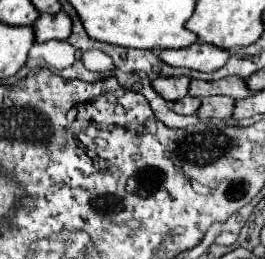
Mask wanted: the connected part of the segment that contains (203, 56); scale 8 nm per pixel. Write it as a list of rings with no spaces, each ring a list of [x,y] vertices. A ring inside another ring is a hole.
[[[192,43],[184,49],[162,49],[158,55],[160,61],[164,61],[170,67],[186,67],[196,71],[216,71],[228,61],[230,51],[220,51],[216,47],[208,47],[206,43]]]

